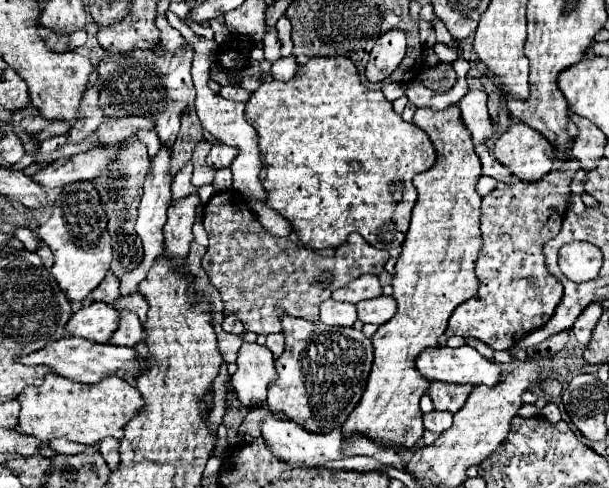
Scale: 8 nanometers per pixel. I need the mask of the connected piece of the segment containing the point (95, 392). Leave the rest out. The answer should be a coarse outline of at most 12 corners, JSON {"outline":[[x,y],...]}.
{"outline":[[49,373],[17,395],[21,433],[95,445],[143,407],[133,383]]}

